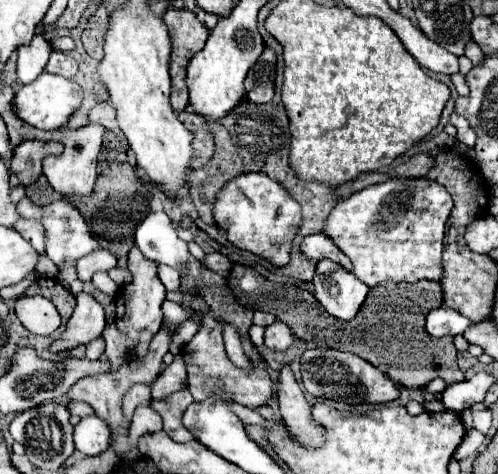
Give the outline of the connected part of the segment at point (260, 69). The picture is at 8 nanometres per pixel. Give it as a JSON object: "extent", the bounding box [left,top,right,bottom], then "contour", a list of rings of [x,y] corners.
{"extent":[244,46,276,104],"contour":[[[266,46],[266,50],[260,54],[258,62],[244,80],[248,100],[256,104],[270,102],[274,96],[274,78],[276,78],[276,52],[274,48]]]}

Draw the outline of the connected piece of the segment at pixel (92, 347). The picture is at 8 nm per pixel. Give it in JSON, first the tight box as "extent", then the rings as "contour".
{"extent":[86,338,104,360],"contour":[[[96,338],[90,344],[86,344],[86,356],[98,360],[104,354],[104,338]]]}

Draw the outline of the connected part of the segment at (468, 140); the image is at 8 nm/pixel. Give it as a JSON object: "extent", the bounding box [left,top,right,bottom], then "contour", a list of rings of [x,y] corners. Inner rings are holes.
{"extent":[450,112,476,148],"contour":[[[456,112],[450,116],[450,124],[456,126],[456,130],[458,130],[456,140],[460,140],[462,144],[466,144],[468,148],[474,148],[474,144],[476,144],[476,134],[474,134],[474,130],[470,128],[470,124],[468,124],[464,118],[460,118]]]}

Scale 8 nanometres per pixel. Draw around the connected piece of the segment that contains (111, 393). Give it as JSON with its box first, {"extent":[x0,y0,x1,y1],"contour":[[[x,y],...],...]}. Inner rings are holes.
{"extent":[68,328,174,456],"contour":[[[166,328],[160,330],[160,332],[154,336],[154,340],[150,342],[150,350],[148,350],[148,354],[142,358],[140,364],[128,364],[128,362],[124,362],[124,364],[118,366],[116,370],[108,368],[108,370],[102,372],[102,374],[88,376],[88,378],[76,382],[76,384],[70,388],[70,392],[68,392],[68,398],[70,398],[70,400],[88,402],[88,404],[94,408],[94,412],[96,412],[102,420],[108,420],[112,432],[114,432],[114,430],[118,432],[118,440],[116,440],[116,444],[114,444],[118,456],[122,456],[124,450],[128,450],[128,424],[126,424],[122,412],[118,412],[118,408],[120,408],[118,402],[122,400],[124,392],[126,392],[132,384],[136,384],[136,382],[150,384],[150,382],[154,382],[154,380],[158,378],[158,374],[160,374],[160,360],[162,360],[162,356],[168,352],[168,348],[170,348],[170,344],[172,344],[172,338],[174,338],[174,330],[166,330]]]}

